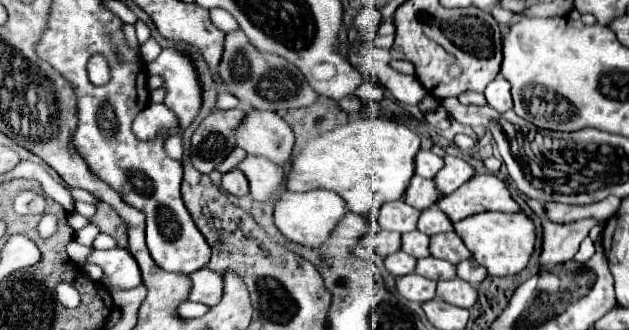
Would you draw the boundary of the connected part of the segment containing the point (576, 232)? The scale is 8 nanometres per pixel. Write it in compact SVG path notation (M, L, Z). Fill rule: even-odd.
M588 217L572 223L552 223L544 221L544 243L542 243L542 255L540 255L540 267L550 269L558 263L566 263L572 259L572 255L578 251L580 243L588 237L592 227L604 227L604 221Z

